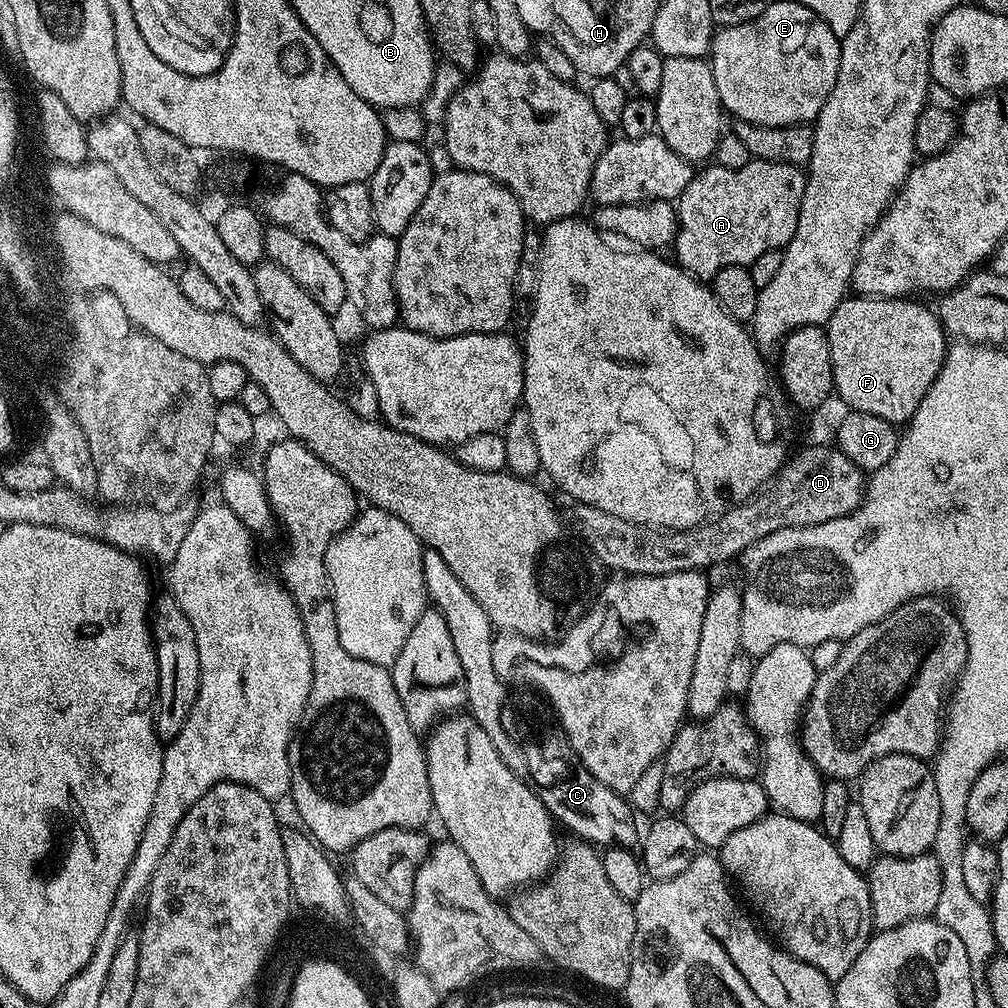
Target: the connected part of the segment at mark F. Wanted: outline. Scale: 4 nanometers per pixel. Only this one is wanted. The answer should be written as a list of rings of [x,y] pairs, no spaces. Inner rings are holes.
[[[849,295],[830,314],[826,331],[830,342],[832,363],[832,387],[835,395],[845,404],[845,409],[862,414],[874,414],[874,418],[886,418],[886,422],[903,426],[918,410],[918,402],[926,398],[926,390],[944,369],[944,356],[950,344],[939,315],[932,312],[916,298],[885,298],[882,296]]]

